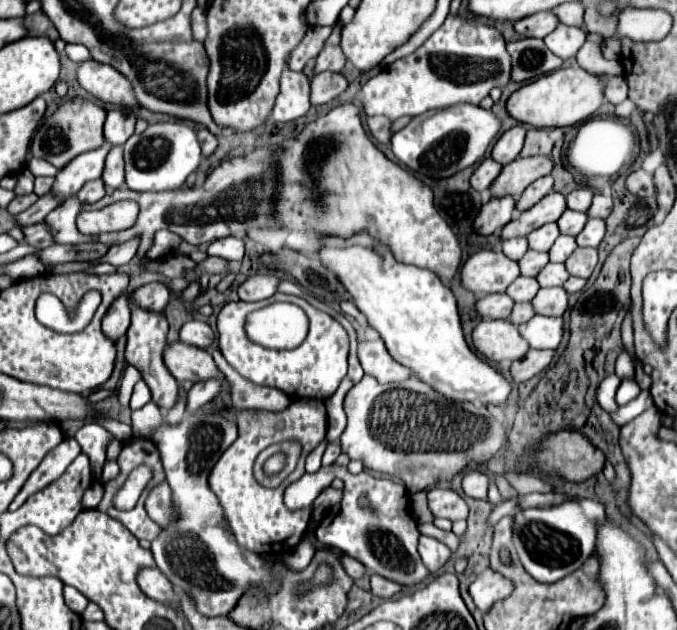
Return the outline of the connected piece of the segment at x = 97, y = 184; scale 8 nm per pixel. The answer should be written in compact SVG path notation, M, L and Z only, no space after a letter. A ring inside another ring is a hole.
M97 178L97 180L93 180L93 182L87 182L87 184L79 190L77 198L79 198L81 202L97 202L97 200L101 200L105 194L107 194L107 188L105 188L103 180Z

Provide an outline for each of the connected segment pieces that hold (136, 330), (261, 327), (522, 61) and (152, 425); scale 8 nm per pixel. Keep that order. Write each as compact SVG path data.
M133 306L131 308L131 326L127 330L125 360L127 360L127 364L133 364L141 370L143 380L147 382L147 386L153 394L153 402L159 408L163 408L163 412L173 408L179 400L179 382L171 376L171 372L167 370L167 366L163 362L165 346L167 346L167 318L165 318L165 314L147 312L147 310Z
M273 302L247 316L245 331L251 341L267 348L293 350L307 336L307 316L295 304Z
M539 38L511 42L507 44L507 50L513 60L513 82L527 82L563 66L563 60L555 56Z
M149 402L145 404L141 410L135 410L131 414L131 428L133 428L133 436L135 438L151 438L153 430L159 428L163 422L163 414L161 410Z

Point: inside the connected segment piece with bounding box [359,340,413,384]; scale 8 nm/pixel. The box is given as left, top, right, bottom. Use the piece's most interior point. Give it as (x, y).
(374, 358)

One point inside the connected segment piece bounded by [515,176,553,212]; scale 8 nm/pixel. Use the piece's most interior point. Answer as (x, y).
(542, 187)

